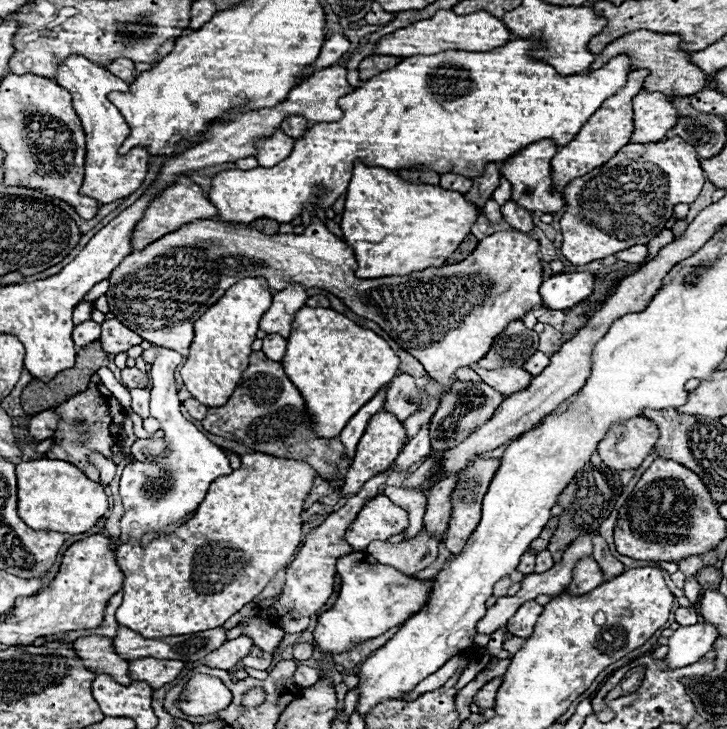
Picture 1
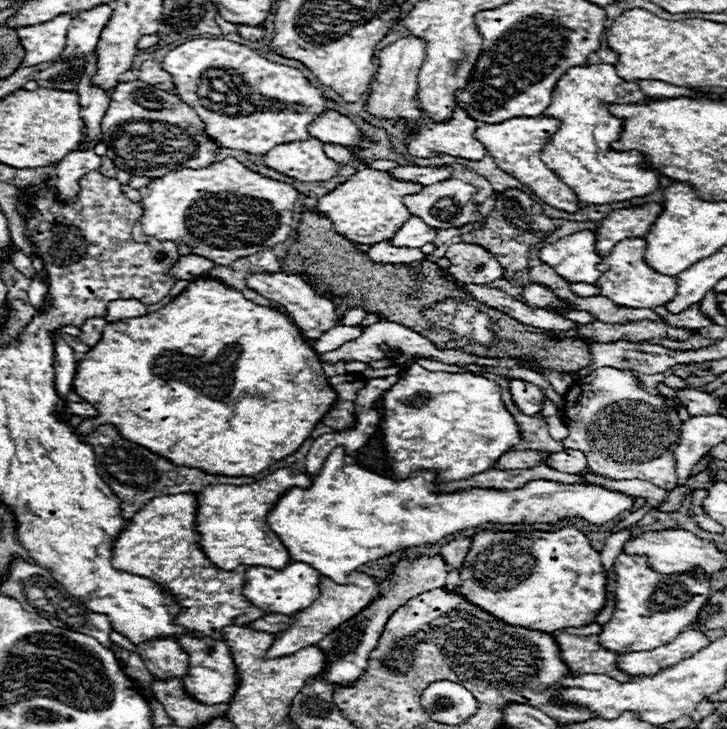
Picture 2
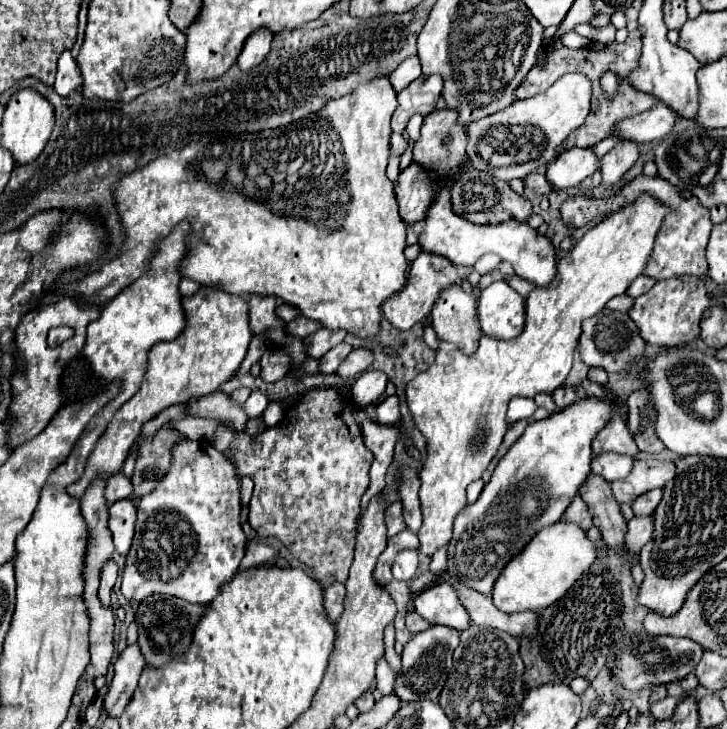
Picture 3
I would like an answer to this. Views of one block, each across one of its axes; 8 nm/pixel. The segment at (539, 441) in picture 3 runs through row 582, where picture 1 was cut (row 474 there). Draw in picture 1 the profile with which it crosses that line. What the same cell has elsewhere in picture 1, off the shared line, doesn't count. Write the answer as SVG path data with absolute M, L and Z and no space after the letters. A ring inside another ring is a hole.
M478 458L476 462L472 462L468 468L464 468L460 472L458 486L452 492L452 518L450 518L448 530L446 530L444 540L442 540L452 554L460 554L462 548L464 548L464 544L468 542L468 536L472 536L472 532L476 530L476 526L480 522L480 508L482 508L484 492L488 490L490 480L492 480L494 472L498 470L498 466L500 466L500 460L484 460L484 458Z

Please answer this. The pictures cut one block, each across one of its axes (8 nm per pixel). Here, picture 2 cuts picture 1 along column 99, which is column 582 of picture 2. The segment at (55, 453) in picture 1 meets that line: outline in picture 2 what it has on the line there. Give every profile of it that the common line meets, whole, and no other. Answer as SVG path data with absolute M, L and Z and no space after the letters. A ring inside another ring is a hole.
M596 368L592 374L576 378L564 396L564 424L568 428L566 448L586 454L586 472L610 480L646 480L664 490L678 484L674 450L680 442L682 420L678 414L662 414L664 396L648 394L632 372L616 368Z

